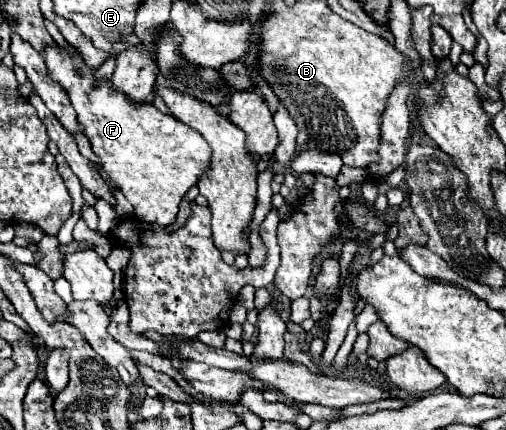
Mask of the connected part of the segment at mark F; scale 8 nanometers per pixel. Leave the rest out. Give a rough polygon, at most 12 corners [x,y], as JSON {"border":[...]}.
{"border":[[46,48],[50,76],[134,216],[174,224],[212,148]]}

